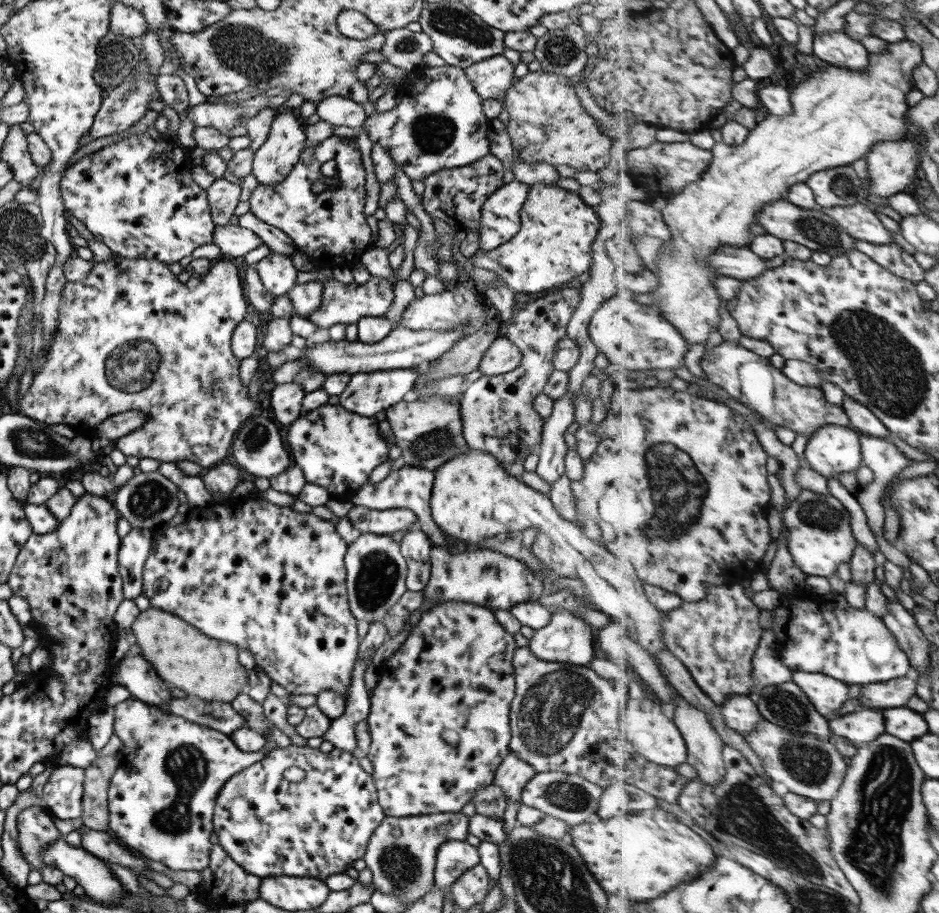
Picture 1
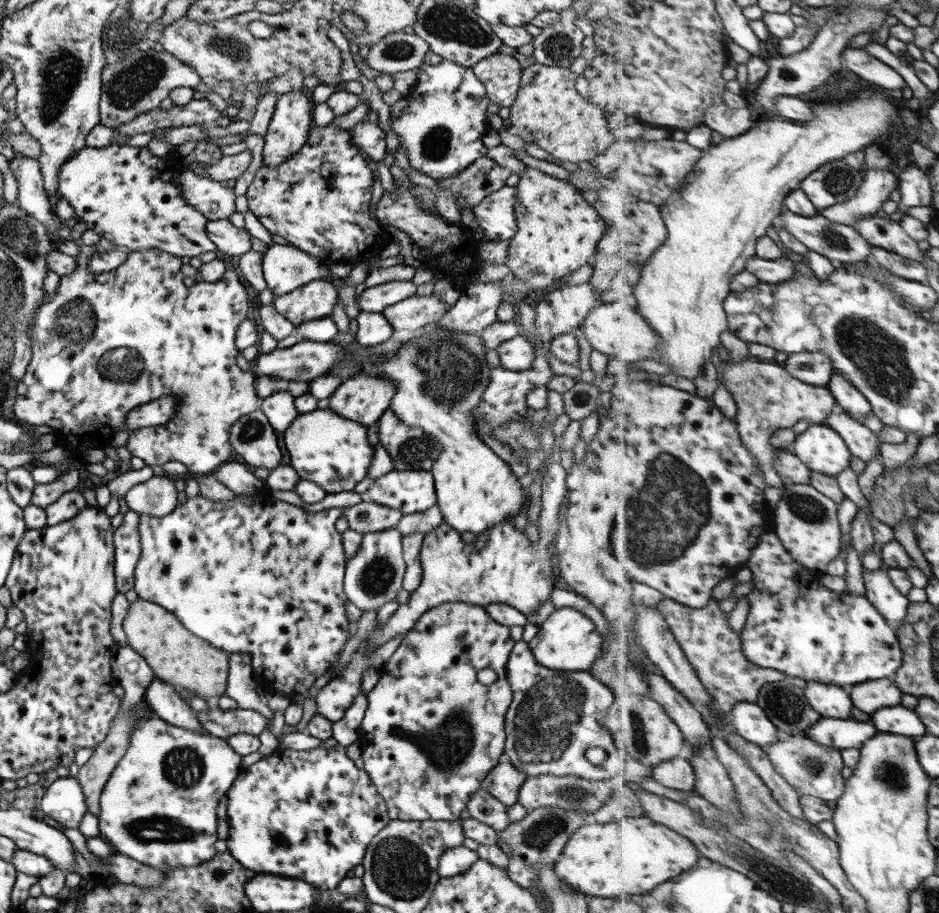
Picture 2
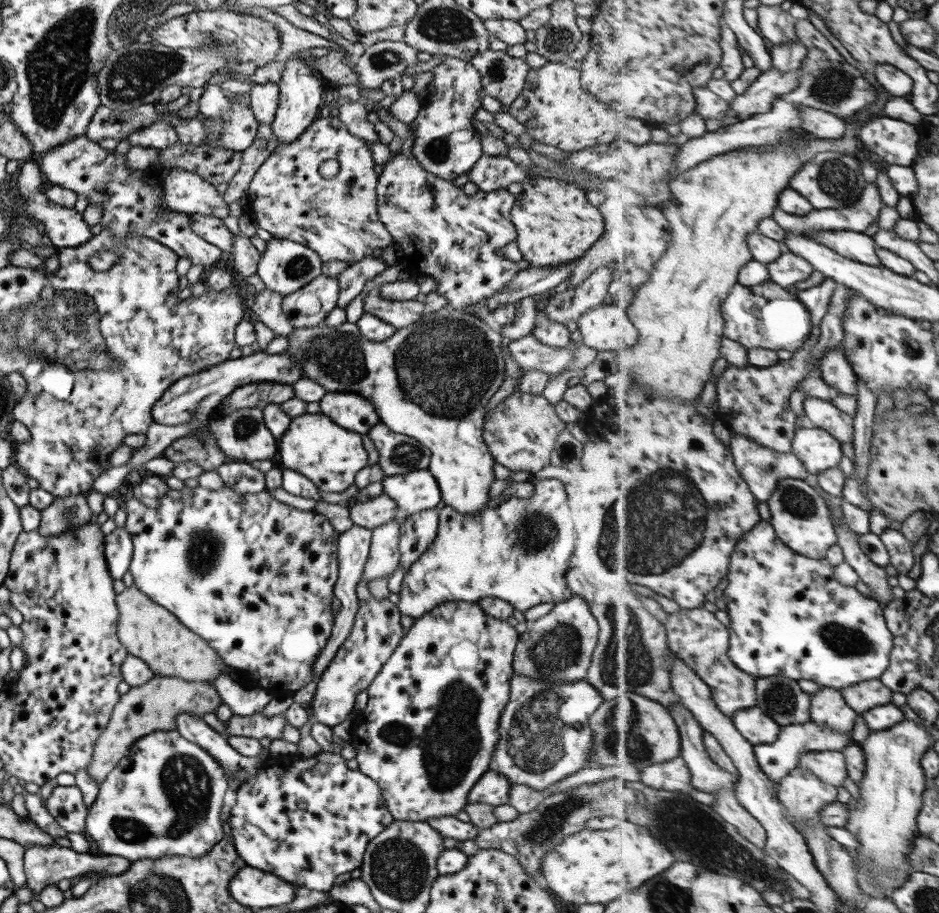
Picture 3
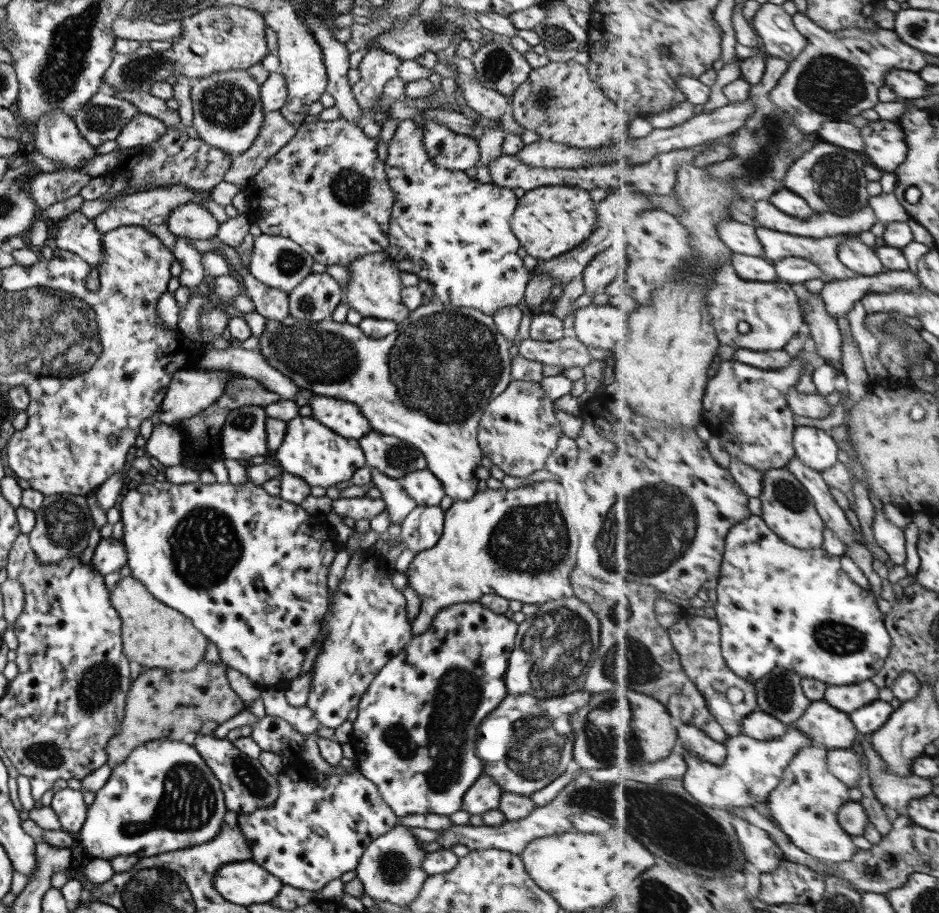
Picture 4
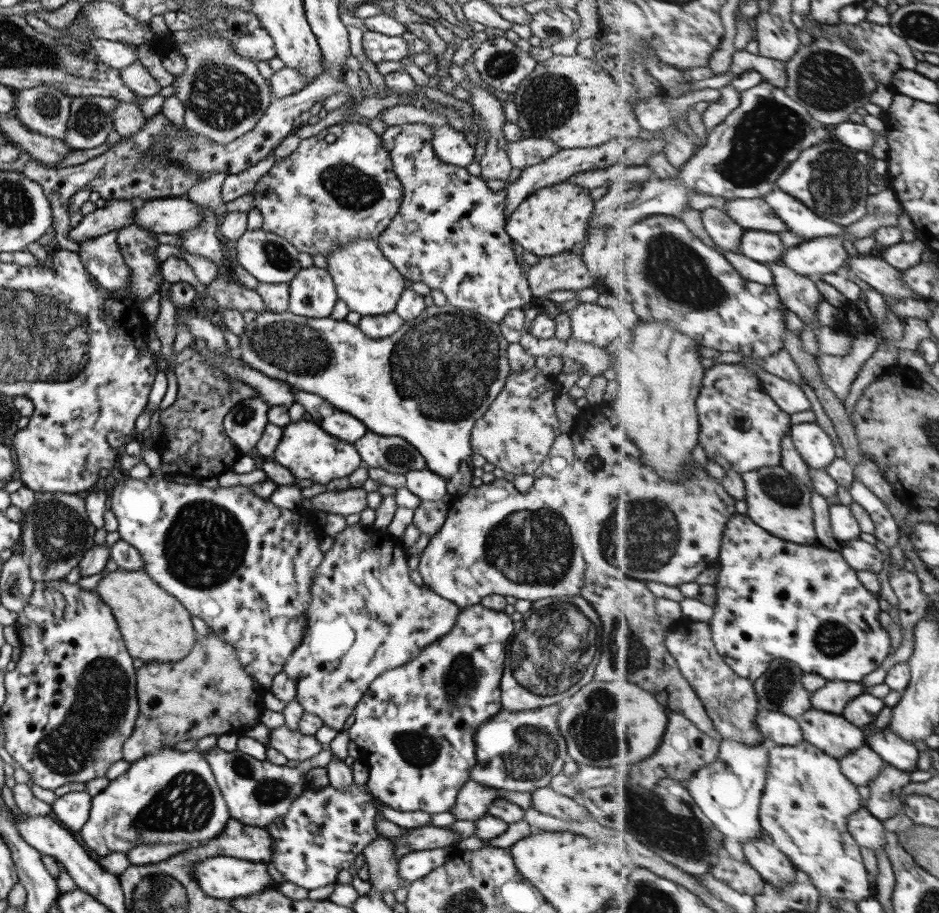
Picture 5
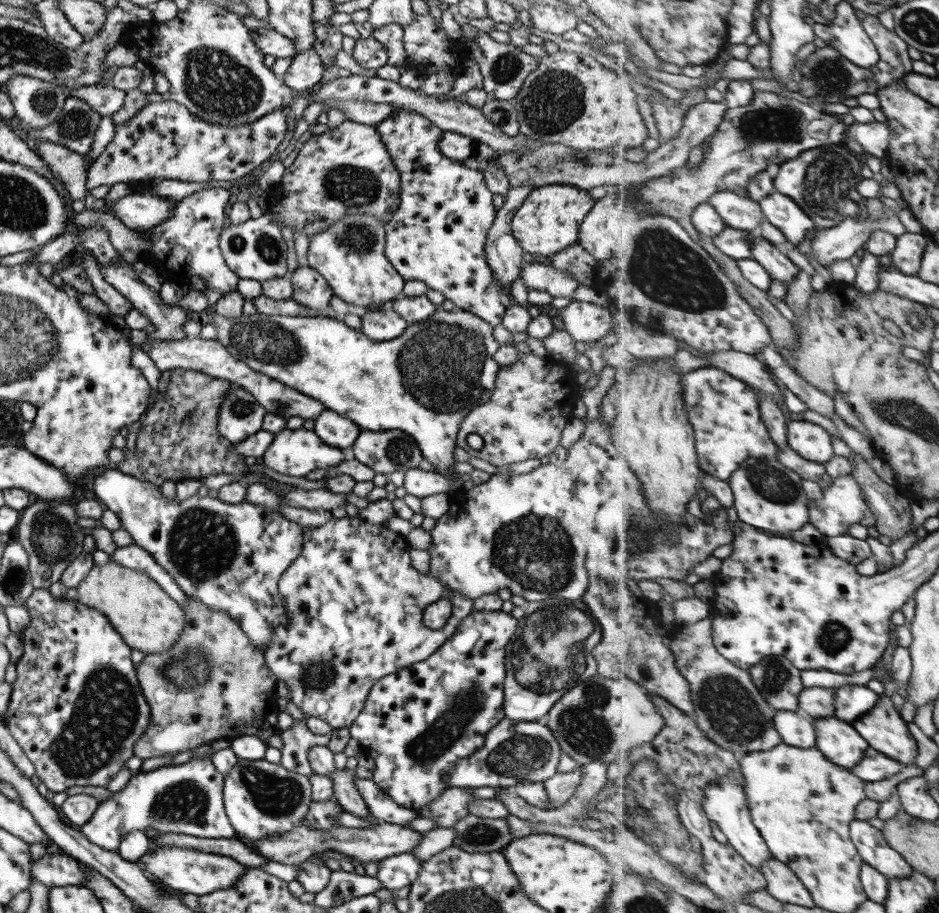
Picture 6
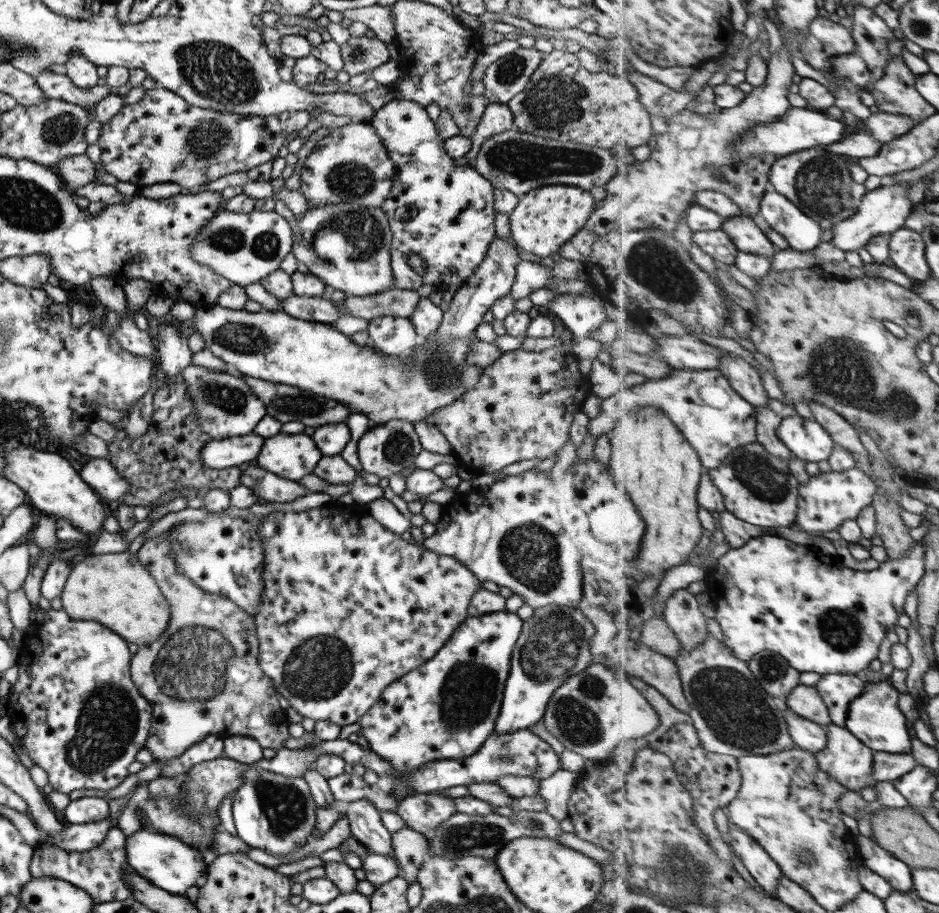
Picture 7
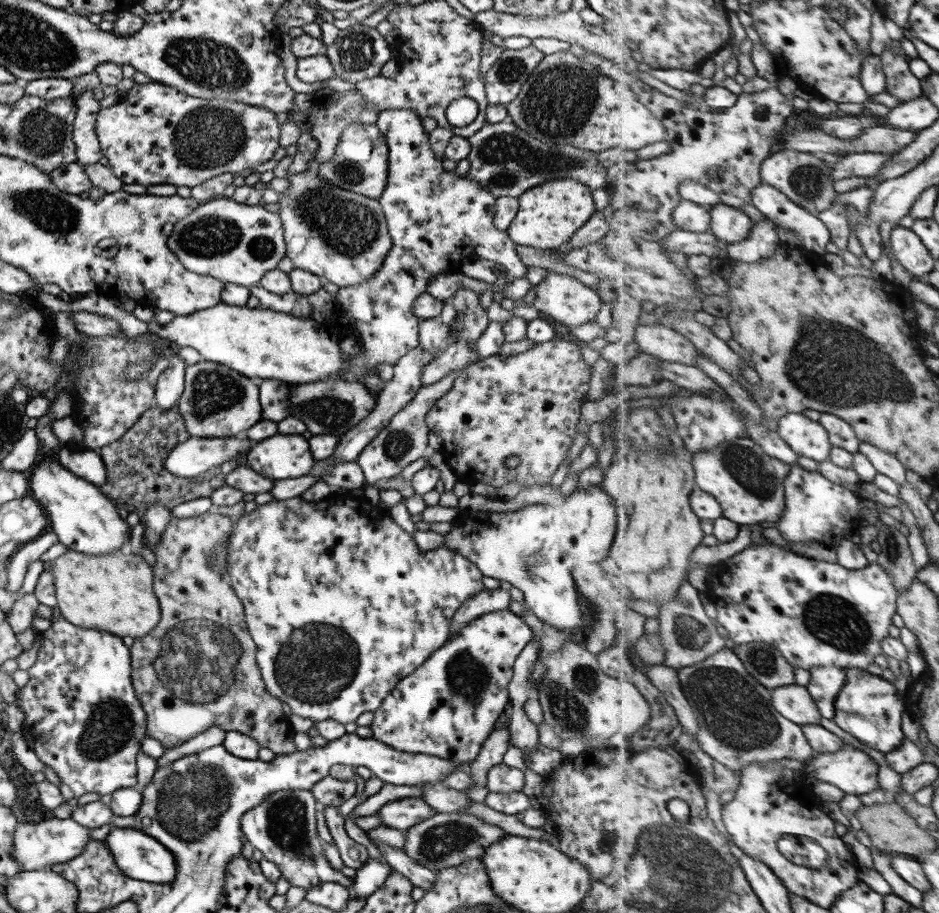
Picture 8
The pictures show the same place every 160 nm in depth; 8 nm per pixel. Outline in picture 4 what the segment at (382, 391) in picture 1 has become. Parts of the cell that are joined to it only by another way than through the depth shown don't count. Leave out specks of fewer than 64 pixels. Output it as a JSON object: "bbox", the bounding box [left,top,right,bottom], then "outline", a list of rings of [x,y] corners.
{"bbox":[308,394,371,440],"outline":[[[314,394],[308,405],[310,416],[339,436],[357,440],[371,429],[369,421],[361,416],[357,406],[347,401]]]}

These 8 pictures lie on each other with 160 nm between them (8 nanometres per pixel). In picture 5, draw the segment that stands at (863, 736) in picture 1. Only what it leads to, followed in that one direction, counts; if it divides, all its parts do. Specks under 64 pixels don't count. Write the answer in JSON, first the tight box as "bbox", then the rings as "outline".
{"bbox":[686,738,775,844],"outline":[[[722,738],[717,762],[700,768],[686,787],[696,800],[697,806],[729,839],[743,844],[761,837],[760,807],[766,789],[770,765],[770,747],[775,743],[767,739],[760,745],[750,745]]]}

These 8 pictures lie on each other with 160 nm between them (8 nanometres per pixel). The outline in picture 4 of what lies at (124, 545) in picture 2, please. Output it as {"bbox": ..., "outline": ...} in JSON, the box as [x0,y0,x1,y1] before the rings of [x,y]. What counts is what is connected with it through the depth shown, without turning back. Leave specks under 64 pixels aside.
{"bbox":[91,539,126,575],"outline":[[[100,539],[93,551],[91,562],[93,570],[97,570],[100,575],[117,572],[126,565],[125,548],[122,540]]]}

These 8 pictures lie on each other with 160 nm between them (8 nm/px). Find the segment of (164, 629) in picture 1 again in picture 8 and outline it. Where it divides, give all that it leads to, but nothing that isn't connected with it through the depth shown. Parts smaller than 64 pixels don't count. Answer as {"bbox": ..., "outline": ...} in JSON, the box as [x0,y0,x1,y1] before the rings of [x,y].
{"bbox":[49,550,160,639],"outline":[[[67,550],[50,562],[49,572],[53,576],[56,607],[73,626],[135,639],[149,634],[160,619],[160,608],[152,590],[152,568],[141,556],[127,550],[103,556]]]}

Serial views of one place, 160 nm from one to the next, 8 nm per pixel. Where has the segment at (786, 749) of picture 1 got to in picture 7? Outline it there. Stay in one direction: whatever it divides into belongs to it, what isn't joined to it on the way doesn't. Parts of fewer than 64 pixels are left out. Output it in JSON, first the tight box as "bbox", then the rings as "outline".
{"bbox":[873,751,918,782],"outline":[[[876,751],[874,754],[873,778],[881,782],[893,782],[912,771],[918,762],[912,754],[893,754]]]}

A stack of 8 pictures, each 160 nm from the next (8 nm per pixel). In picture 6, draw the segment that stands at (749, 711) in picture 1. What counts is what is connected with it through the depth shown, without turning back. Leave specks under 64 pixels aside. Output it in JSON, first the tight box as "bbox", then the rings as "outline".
{"bbox":[773,710,817,748],"outline":[[[779,710],[773,717],[783,742],[798,747],[815,748],[817,746],[813,717],[801,711],[789,710]]]}

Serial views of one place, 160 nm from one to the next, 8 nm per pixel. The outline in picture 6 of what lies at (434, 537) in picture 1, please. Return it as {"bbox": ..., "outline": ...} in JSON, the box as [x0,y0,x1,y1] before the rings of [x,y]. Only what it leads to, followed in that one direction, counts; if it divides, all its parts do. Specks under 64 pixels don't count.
{"bbox":[402,468,453,499],"outline":[[[418,468],[406,470],[402,483],[407,494],[420,499],[432,494],[449,493],[453,490],[452,484],[443,475]]]}

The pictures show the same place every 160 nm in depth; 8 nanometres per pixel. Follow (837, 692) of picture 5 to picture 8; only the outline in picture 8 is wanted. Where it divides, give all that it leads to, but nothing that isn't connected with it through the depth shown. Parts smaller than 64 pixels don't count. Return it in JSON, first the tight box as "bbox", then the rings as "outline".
{"bbox":[772,682,824,726],"outline":[[[795,682],[772,690],[772,695],[776,709],[785,718],[802,726],[821,725],[824,716],[806,686]]]}

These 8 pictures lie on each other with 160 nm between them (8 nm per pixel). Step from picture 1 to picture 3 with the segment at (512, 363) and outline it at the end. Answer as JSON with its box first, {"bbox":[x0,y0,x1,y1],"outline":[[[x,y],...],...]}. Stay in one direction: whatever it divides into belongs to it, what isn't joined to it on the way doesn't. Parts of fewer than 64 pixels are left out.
{"bbox":[506,334,575,374],"outline":[[[529,334],[510,341],[506,347],[511,360],[517,364],[520,371],[537,370],[553,374],[569,367],[575,345],[574,342],[570,342],[565,348],[553,348],[541,344]]]}

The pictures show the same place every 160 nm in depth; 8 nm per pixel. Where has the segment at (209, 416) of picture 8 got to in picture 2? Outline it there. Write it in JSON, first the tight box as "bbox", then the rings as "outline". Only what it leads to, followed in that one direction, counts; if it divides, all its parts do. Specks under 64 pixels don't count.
{"bbox":[229,410,281,470],"outline":[[[259,410],[240,416],[229,429],[229,444],[249,468],[273,470],[281,462],[276,431]]]}

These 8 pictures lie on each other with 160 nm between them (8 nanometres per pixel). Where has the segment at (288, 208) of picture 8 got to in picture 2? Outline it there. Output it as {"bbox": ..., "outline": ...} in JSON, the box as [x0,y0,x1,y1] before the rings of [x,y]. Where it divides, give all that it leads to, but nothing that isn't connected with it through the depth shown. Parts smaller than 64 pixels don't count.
{"bbox":[380,295,446,331],"outline":[[[411,295],[398,300],[380,313],[394,331],[415,331],[437,323],[446,308],[437,295]]]}

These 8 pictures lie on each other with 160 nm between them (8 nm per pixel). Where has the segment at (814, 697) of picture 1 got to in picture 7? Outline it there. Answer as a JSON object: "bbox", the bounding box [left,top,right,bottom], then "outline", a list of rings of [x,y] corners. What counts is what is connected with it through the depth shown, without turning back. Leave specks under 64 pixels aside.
{"bbox":[816,723,875,791],"outline":[[[831,723],[826,729],[827,746],[816,754],[820,767],[851,791],[869,786],[875,751],[846,726]]]}

